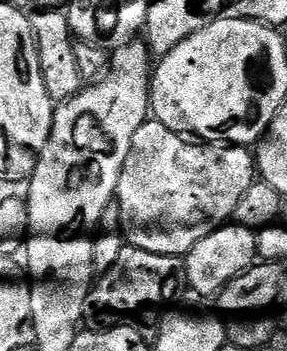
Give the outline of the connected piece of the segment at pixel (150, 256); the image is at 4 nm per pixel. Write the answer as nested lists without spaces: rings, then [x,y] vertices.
[[[124,246],[119,260],[91,284],[83,314],[86,326],[91,329],[136,327],[144,333],[158,332],[165,312],[172,306],[170,303],[185,291],[186,278],[187,270],[183,268],[180,256],[149,253],[145,249]]]

